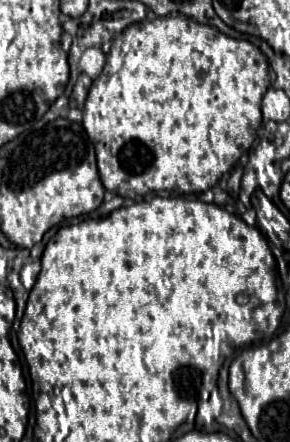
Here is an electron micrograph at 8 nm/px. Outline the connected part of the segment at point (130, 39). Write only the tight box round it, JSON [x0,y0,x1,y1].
[84,16,270,198]

